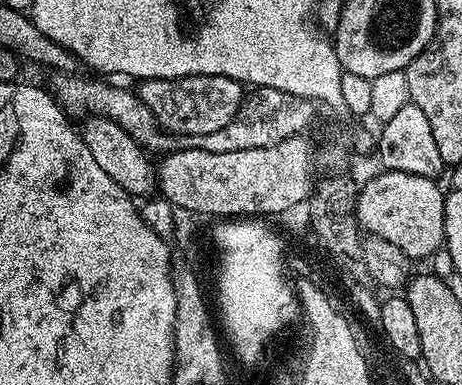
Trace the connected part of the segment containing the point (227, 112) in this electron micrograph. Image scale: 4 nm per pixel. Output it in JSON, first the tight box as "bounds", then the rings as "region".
{"bounds":[138,75,245,139],"region":[[[189,75],[168,81],[148,77],[140,80],[138,85],[139,102],[150,111],[154,124],[179,137],[205,139],[210,133],[221,131],[237,115],[245,96],[243,82],[225,75]]]}

